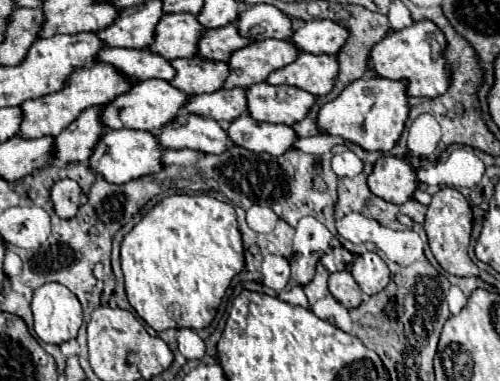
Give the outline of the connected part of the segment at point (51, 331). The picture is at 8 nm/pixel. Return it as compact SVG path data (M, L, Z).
M57 282L43 284L35 290L31 310L35 320L35 334L41 342L47 344L63 344L73 340L79 326L83 324L77 296L67 286Z

